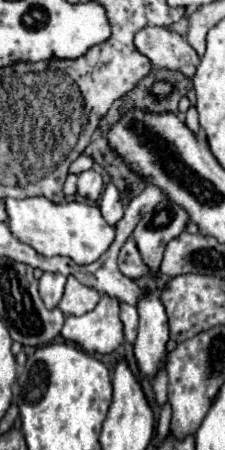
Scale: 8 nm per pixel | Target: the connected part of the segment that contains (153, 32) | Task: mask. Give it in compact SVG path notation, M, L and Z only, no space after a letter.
M146 26L136 34L134 44L156 68L178 70L188 78L194 76L196 66L200 64L194 48L170 28Z

